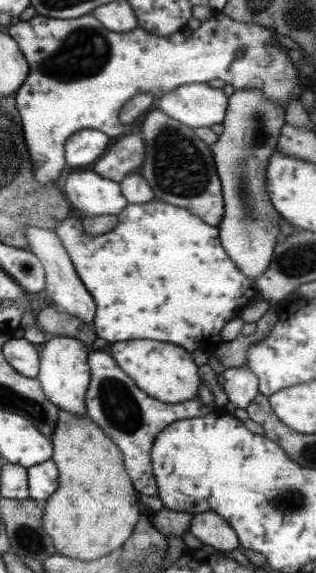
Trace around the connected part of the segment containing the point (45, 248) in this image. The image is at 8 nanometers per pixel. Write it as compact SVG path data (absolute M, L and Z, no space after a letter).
M25 226L23 233L25 233L25 239L27 239L29 252L39 259L43 267L45 274L45 296L51 299L53 306L57 310L67 312L67 314L79 318L86 326L92 326L95 314L95 302L93 302L91 295L87 292L81 280L79 280L77 273L74 272L73 263L65 252L65 248L63 248L59 237L57 237L54 231L43 230L33 226Z

